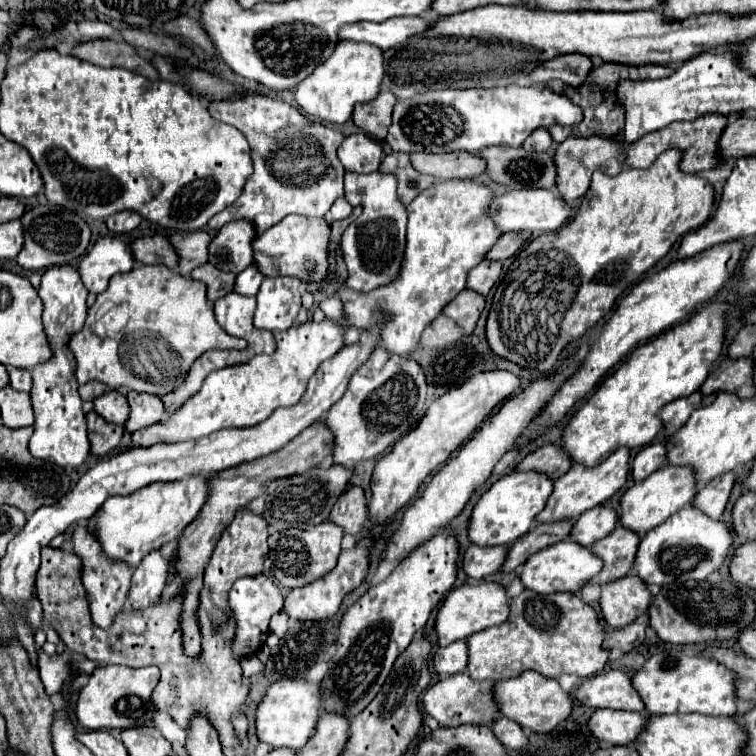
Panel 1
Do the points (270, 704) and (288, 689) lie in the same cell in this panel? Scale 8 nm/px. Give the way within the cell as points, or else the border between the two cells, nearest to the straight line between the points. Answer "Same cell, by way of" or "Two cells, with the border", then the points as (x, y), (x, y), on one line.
Same cell, by way of (279, 700)

